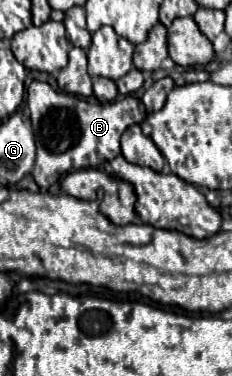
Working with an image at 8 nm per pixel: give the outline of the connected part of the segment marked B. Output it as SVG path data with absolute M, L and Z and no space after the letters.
M36 80L26 88L26 104L36 138L36 164L32 176L40 190L46 190L72 170L106 166L120 154L122 132L146 118L144 104L134 96L122 96L108 104L90 104L84 98L56 92L50 84Z

